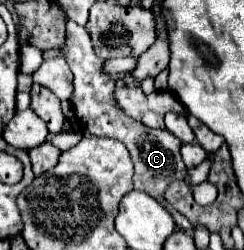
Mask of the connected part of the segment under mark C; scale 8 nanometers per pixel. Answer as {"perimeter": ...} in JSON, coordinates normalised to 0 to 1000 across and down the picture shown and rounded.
{"perimeter":[[[275,84],[266,188],[242,204],[176,212],[176,236],[250,228],[250,220],[275,228],[275,260],[307,308],[299,316],[307,372],[299,372],[291,412],[307,428],[307,468],[324,476],[340,516],[357,516],[373,540],[398,540],[398,548],[455,548],[455,556],[496,564],[529,596],[529,620],[553,660],[545,748],[611,772],[652,812],[668,812],[668,732],[734,724],[734,716],[758,716],[758,700],[766,700],[766,676],[758,676],[758,660],[742,644],[742,612],[734,612],[742,564],[684,516],[611,516],[602,500],[504,460],[504,444],[488,444],[471,428],[471,404],[463,404],[471,324],[447,300],[414,300],[422,236],[406,236],[381,212],[373,148],[365,148],[357,116],[316,100],[307,84]]]}

